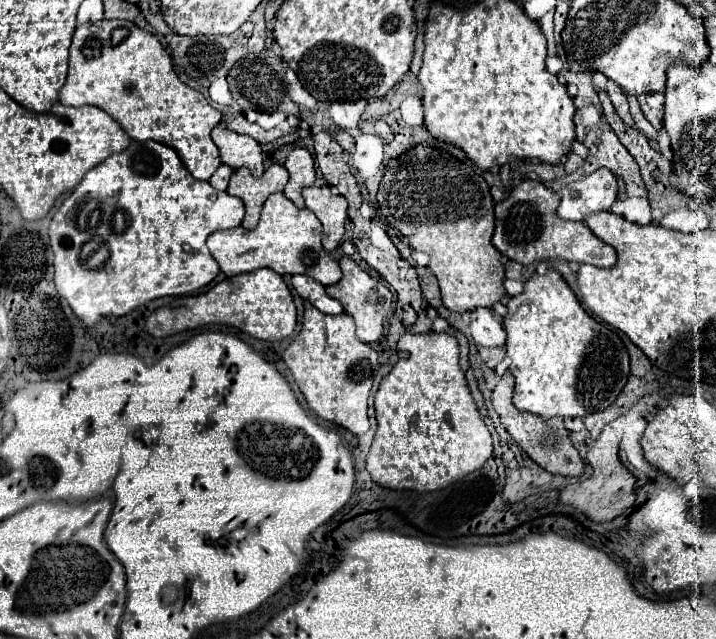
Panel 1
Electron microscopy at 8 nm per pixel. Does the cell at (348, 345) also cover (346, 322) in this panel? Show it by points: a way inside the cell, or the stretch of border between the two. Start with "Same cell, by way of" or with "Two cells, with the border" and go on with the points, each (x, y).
Same cell, by way of (346, 346)

